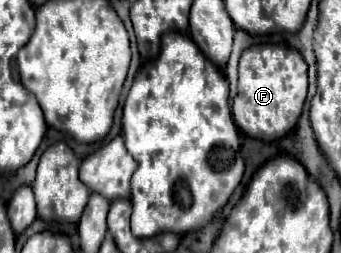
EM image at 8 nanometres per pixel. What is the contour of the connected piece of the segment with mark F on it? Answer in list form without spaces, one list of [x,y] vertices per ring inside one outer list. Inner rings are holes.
[[[284,44],[250,46],[240,56],[238,94],[232,100],[232,116],[250,138],[274,140],[288,134],[302,112],[308,94],[308,66],[296,48]]]

